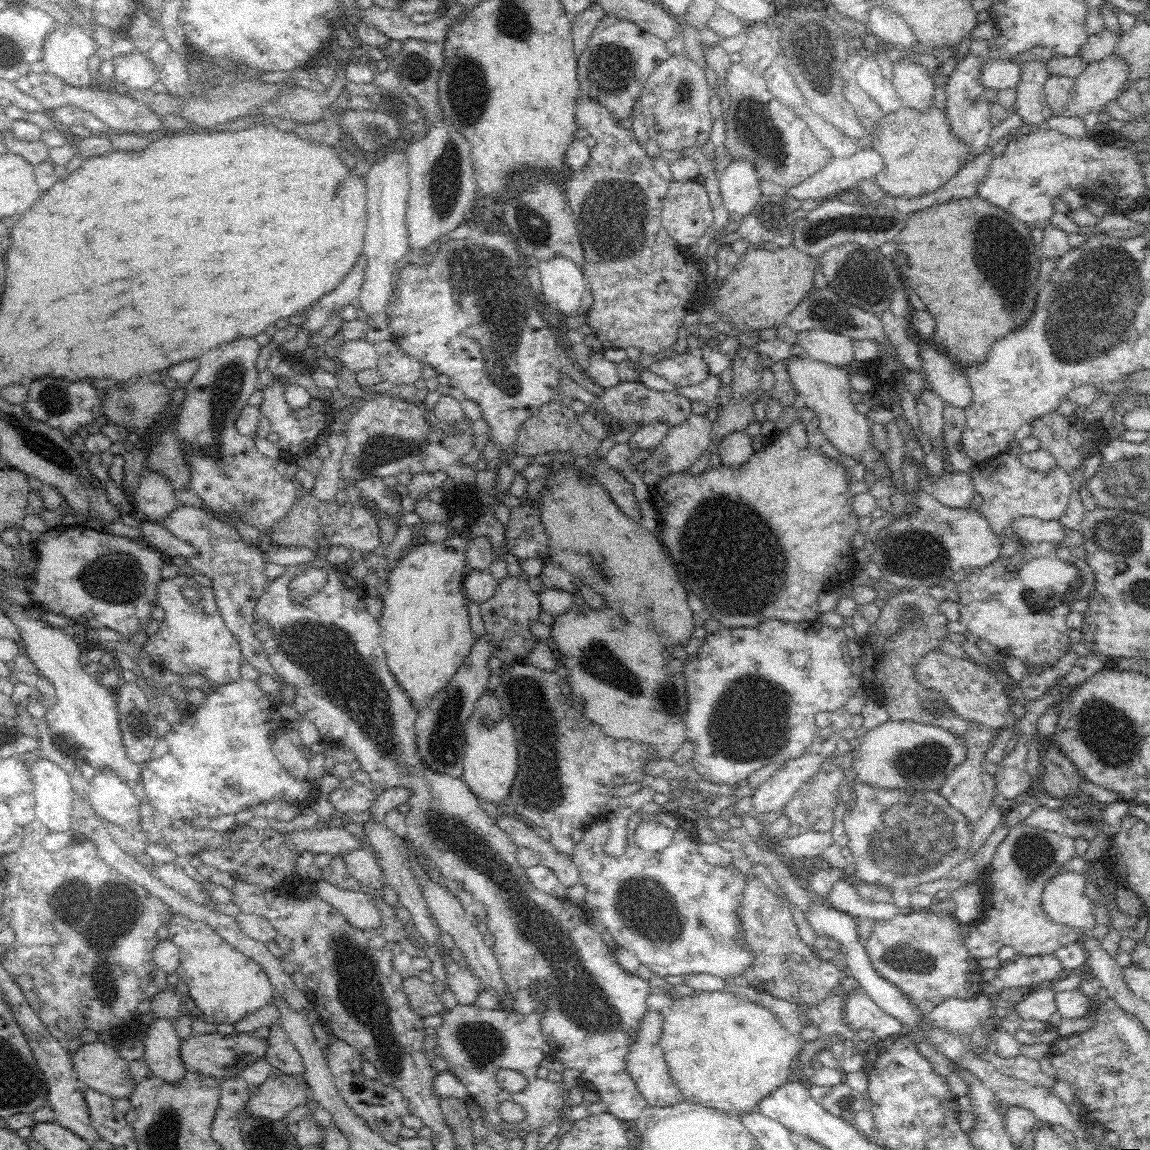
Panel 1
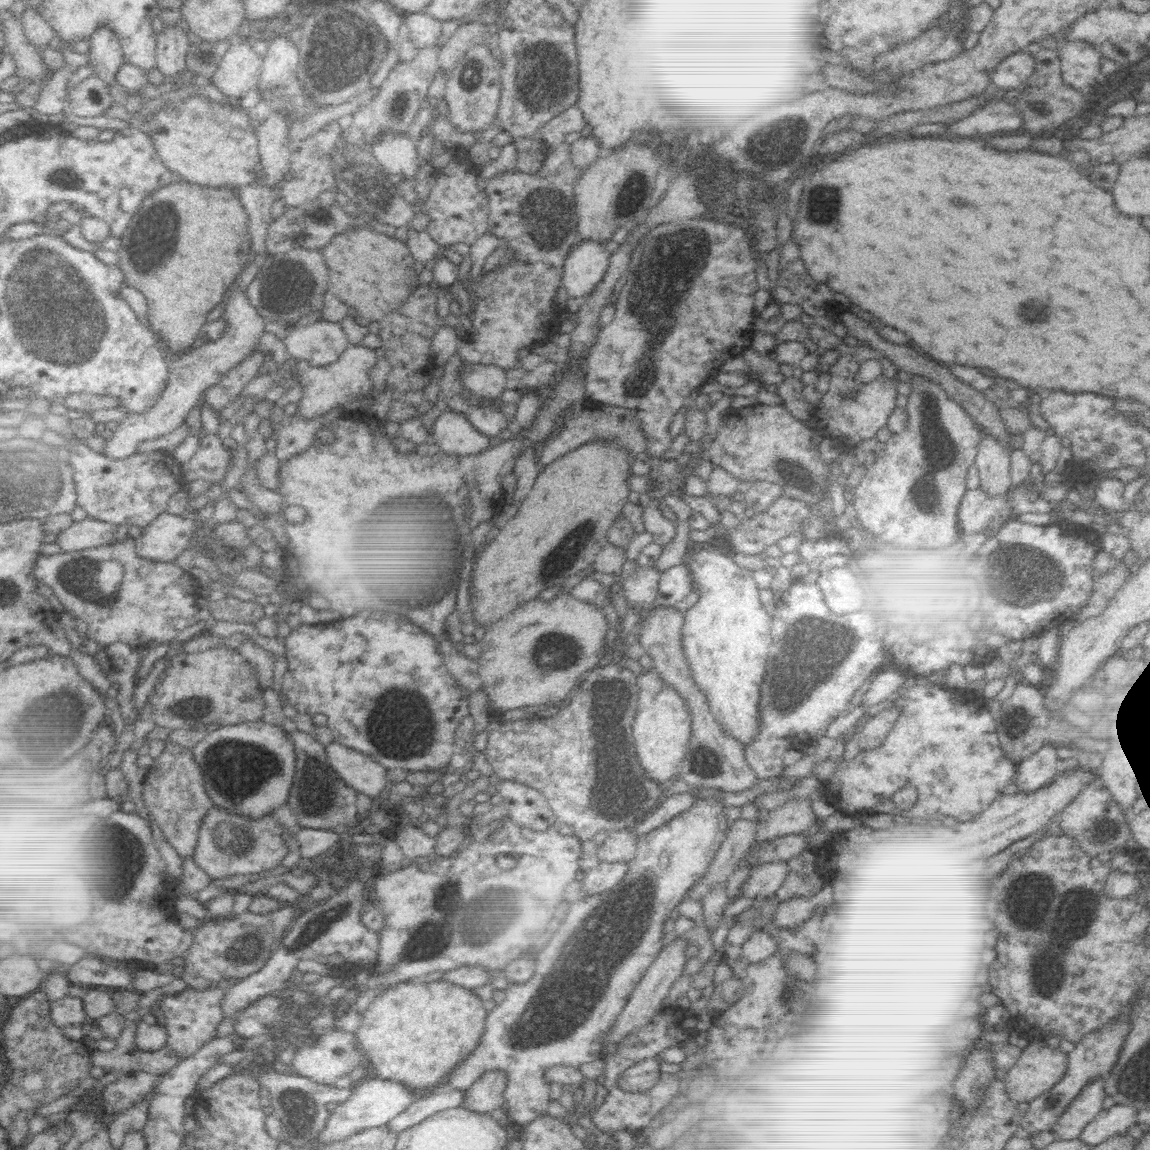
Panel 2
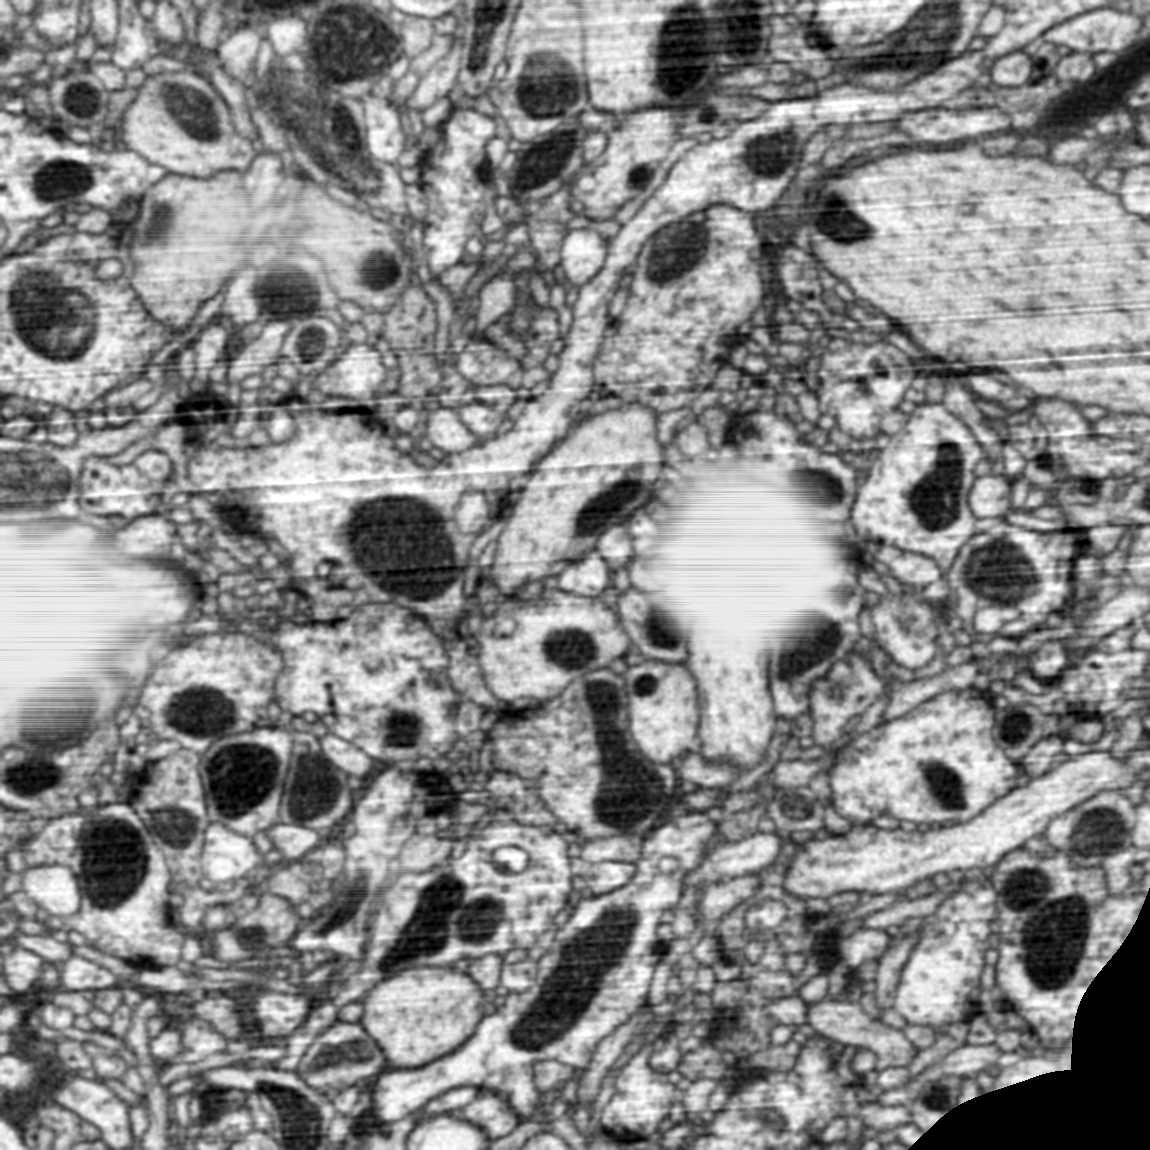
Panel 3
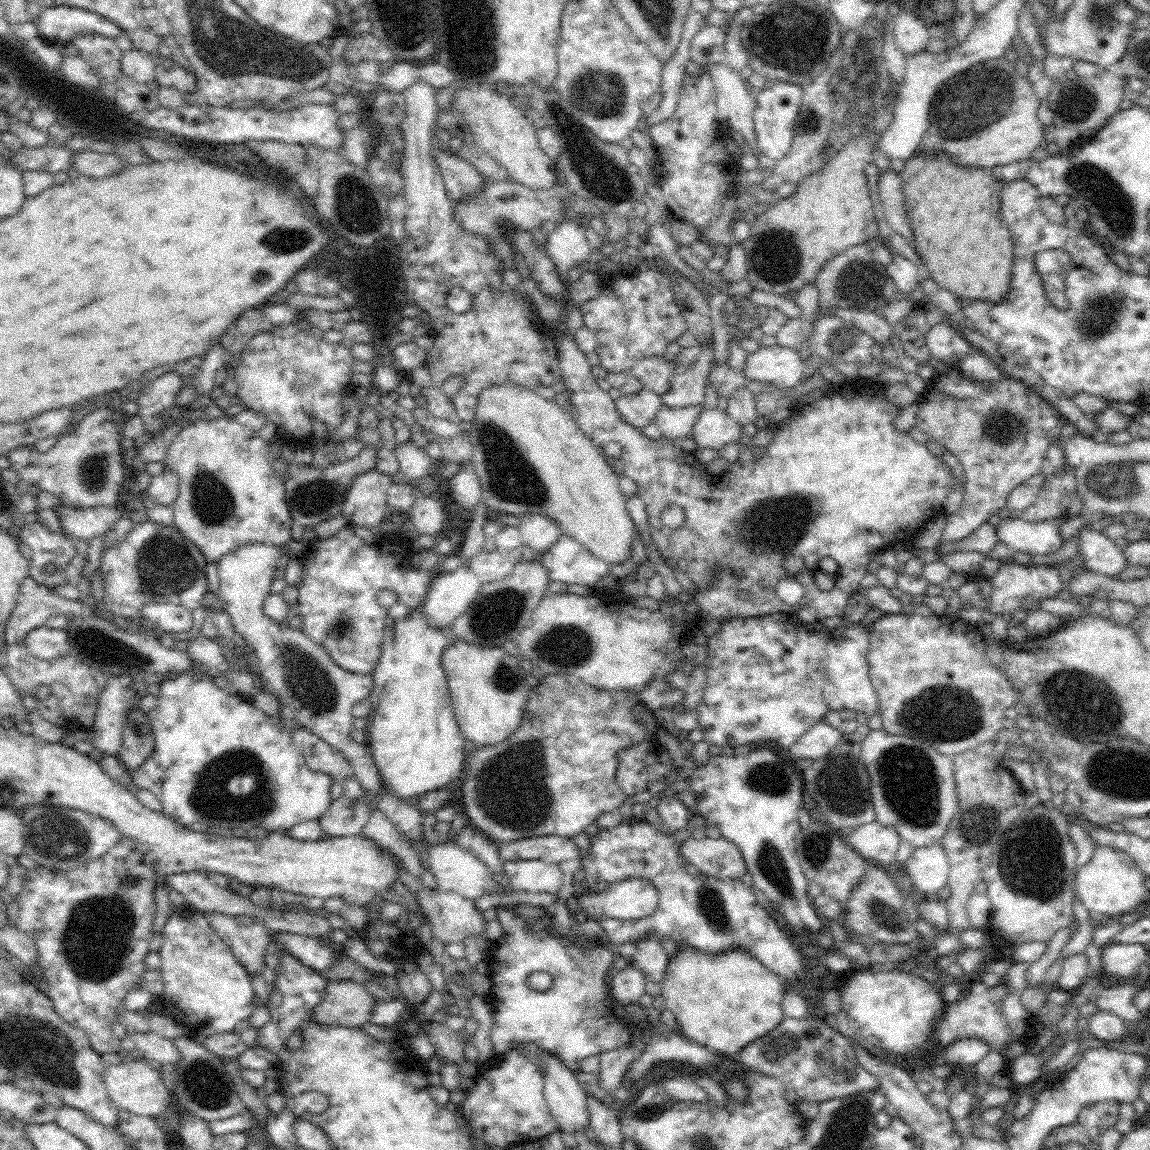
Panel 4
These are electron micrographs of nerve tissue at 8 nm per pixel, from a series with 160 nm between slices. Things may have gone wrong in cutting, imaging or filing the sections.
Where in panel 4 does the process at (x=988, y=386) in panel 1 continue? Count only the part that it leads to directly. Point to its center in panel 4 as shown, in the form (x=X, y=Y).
(x=1122, y=340)

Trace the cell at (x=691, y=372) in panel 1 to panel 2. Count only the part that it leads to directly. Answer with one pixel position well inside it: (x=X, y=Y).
(x=487, y=381)

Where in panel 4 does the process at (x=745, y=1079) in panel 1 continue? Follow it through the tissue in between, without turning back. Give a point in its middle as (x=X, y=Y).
(x=725, y=1001)

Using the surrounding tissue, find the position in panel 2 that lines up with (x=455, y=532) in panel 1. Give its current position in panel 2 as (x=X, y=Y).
(x=694, y=532)

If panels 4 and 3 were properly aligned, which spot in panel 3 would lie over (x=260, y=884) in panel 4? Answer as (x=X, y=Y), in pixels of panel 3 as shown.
(x=889, y=884)

